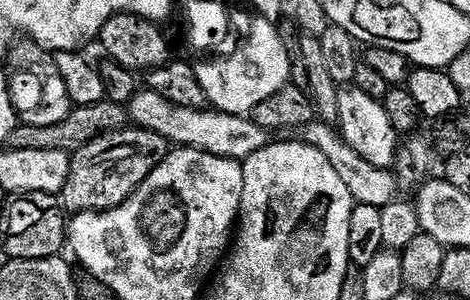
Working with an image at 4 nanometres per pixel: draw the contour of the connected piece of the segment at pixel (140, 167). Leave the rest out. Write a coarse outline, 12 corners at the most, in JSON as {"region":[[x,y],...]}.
{"region":[[151,130],[102,134],[70,155],[67,215],[111,210],[166,159]]}

